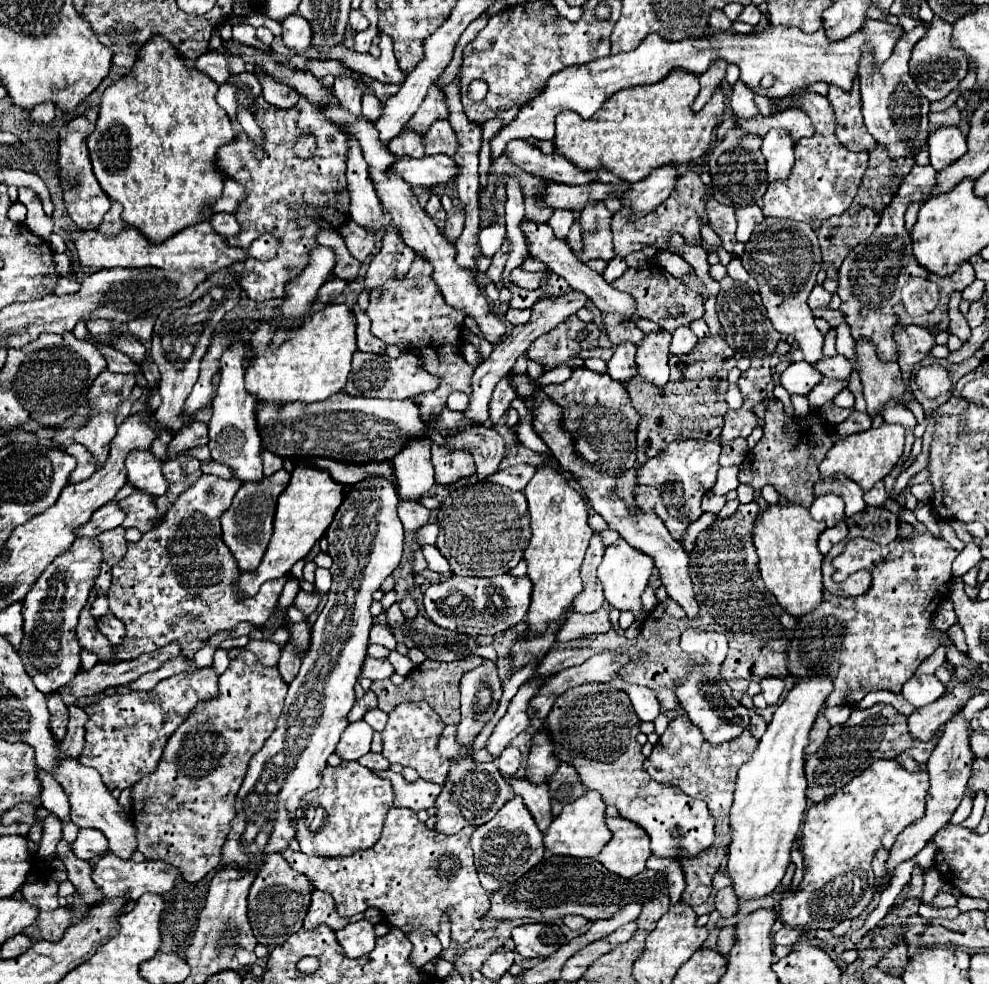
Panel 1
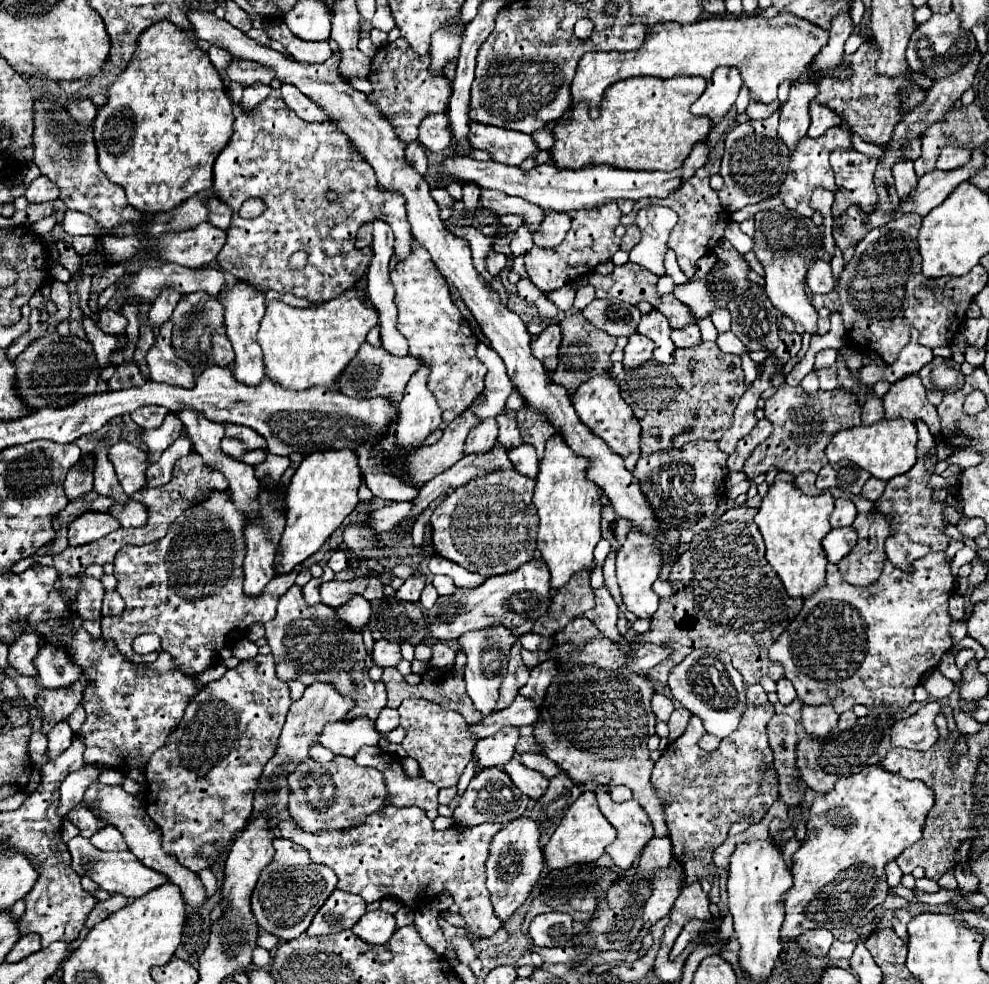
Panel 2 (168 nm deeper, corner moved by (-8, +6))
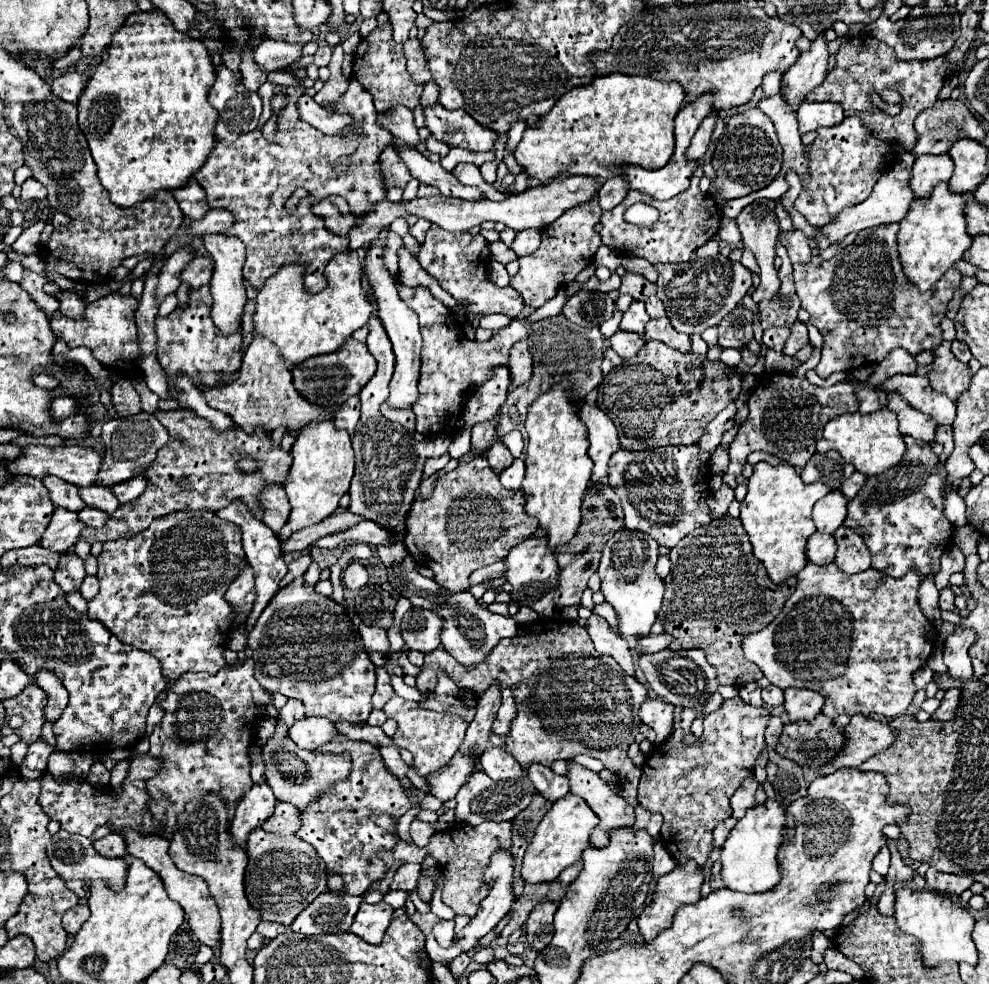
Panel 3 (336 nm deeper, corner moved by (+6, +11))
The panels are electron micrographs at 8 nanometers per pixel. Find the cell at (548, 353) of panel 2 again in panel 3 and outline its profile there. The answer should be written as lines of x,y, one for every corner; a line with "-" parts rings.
527,340
517,342
511,348
511,358
509,358
509,372
511,372
511,384
513,386
523,386
531,378
531,354

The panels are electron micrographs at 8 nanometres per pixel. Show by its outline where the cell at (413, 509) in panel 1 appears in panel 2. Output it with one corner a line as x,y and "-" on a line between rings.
393,501
391,505
385,505
385,507
377,509
377,511
373,513
369,525
371,525
377,533
381,533
381,531
391,531
397,523
401,523
403,519
409,517
411,509
413,509
413,503
407,503
407,501
405,501
405,503
395,503
395,501

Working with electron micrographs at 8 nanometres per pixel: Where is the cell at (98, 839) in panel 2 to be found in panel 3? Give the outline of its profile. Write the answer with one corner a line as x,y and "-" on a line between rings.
111,832
109,836
97,840
93,846
95,846
95,850
101,852
101,856
105,856
105,858
127,858
127,856
129,856
129,852
125,852
125,842
123,842
123,838
121,838
119,834
115,834
115,832

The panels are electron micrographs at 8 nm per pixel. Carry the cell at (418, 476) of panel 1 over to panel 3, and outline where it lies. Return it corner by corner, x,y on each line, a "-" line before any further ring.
379,238
375,242
371,242
369,252
365,252
365,260
363,260
363,278
369,282
373,296
375,296
375,304
377,304
377,318
381,320
391,346
393,346
393,354
395,354
395,372
393,378
389,382
391,394
389,394
389,404
393,408
411,408
417,402
419,390
417,390
417,382
419,382
419,352
421,352
421,332
419,332
419,320
417,314
399,298
397,294
397,284
395,278
387,272
385,264
383,264
383,252
385,252
385,238

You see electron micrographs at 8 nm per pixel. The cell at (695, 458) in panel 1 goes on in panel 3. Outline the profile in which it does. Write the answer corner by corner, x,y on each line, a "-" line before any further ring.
665,446
655,450
631,452
617,450
609,460
607,482
621,498
625,528
651,534
659,546
673,548
681,538
711,522
707,508
709,484
701,472
707,468
709,454
695,446

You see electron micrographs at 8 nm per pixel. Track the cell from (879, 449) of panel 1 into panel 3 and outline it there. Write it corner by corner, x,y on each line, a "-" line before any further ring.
879,408
873,414
841,414
835,420
825,424
823,438
817,442
817,452
825,454
829,450
837,450
841,458
855,466
857,472
865,476
883,474
885,470
893,468
905,454
903,436
897,430
897,416
889,408

